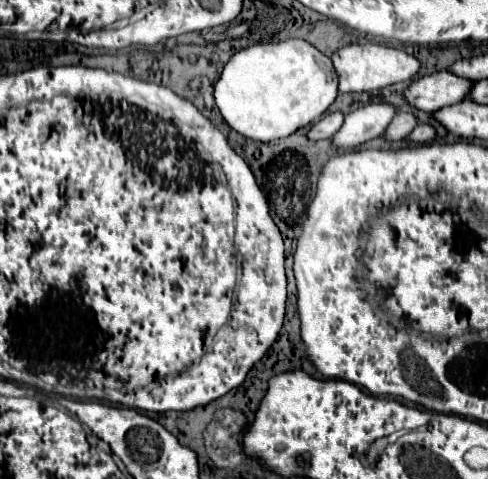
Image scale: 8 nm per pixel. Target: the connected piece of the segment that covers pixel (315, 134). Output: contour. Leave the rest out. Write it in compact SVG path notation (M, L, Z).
M332 111L332 113L324 115L318 123L312 125L308 137L314 139L314 141L316 139L328 139L328 137L336 135L336 131L342 127L342 123L344 123L344 113L342 111Z

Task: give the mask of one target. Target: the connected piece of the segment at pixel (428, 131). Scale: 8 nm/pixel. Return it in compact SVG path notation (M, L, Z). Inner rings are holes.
M430 123L418 125L418 127L408 135L408 139L410 139L412 143L428 143L428 141L434 141L434 137L436 137L436 129L434 129Z

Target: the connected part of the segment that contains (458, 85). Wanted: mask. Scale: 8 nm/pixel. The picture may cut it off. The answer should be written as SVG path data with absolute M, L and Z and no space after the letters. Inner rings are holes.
M440 71L414 81L406 89L406 99L422 111L438 111L442 107L464 101L472 91L472 81L452 71Z

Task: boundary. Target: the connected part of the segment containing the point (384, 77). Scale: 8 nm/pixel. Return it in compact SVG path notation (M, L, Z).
M354 43L354 45L346 45L342 49L338 49L332 55L334 67L338 71L340 77L340 93L350 93L350 91L378 91L382 87L394 85L394 83L402 83L408 81L412 77L418 75L420 71L420 61L414 55L408 55L402 49L396 47L386 47L386 45L378 45L378 43Z

